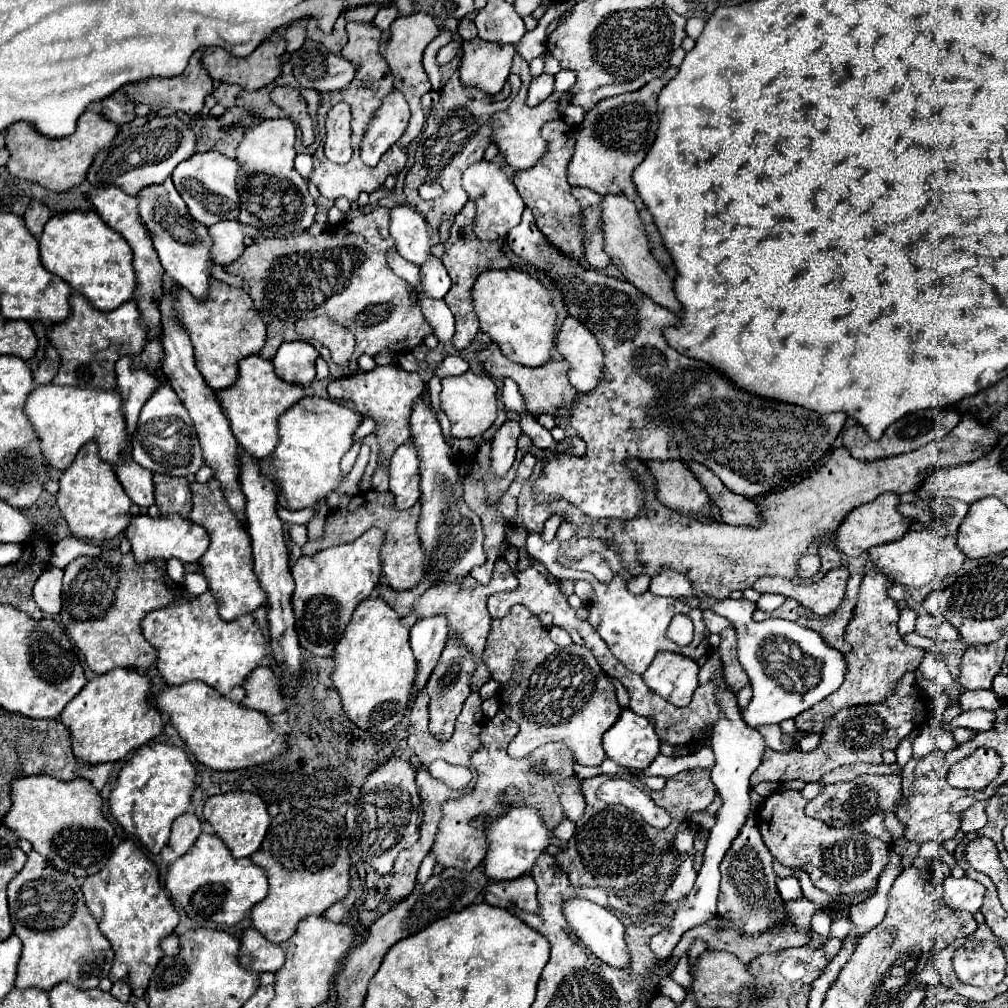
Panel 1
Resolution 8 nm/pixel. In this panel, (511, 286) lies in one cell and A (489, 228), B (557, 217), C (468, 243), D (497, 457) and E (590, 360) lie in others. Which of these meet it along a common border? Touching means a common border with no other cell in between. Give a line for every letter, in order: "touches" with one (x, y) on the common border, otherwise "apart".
A: apart
B: apart
C: touches (474, 285)
D: apart
E: touches (555, 336)

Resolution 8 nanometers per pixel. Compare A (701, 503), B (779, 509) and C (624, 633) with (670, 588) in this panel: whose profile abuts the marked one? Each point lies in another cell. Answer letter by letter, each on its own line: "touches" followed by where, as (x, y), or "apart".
A: apart
B: touches (679, 575)
C: touches (662, 596)

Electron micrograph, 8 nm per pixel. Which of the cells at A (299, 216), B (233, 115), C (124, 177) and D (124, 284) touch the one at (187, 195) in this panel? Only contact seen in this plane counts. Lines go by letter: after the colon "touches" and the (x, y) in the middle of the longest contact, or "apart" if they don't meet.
A: touches (237, 187)
B: touches (217, 151)
C: touches (181, 162)
D: apart

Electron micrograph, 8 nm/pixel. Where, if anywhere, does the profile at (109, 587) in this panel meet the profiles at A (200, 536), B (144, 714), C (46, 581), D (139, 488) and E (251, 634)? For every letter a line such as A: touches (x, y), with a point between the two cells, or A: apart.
A: touches (145, 562)
B: touches (122, 667)
C: touches (61, 592)
D: apart
E: touches (142, 631)

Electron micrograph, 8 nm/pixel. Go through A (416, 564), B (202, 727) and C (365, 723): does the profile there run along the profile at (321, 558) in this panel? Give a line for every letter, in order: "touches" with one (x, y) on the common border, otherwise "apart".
A: touches (353, 540)
B: apart
C: touches (346, 624)

